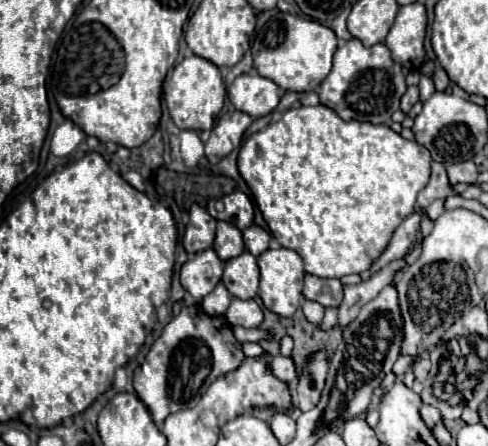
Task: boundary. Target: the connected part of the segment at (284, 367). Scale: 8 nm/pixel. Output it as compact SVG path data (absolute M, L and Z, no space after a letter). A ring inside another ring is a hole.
M282 354L274 356L274 358L268 362L268 370L270 370L276 378L280 378L280 380L284 380L284 382L290 382L290 380L296 378L296 366L294 366L292 358L282 356Z

